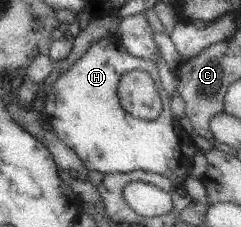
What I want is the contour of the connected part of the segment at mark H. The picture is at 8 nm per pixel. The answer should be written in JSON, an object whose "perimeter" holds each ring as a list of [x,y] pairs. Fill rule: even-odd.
{"perimeter":[[[113,35],[102,37],[83,52],[81,58],[55,79],[47,97],[43,114],[45,120],[51,124],[55,134],[81,159],[83,167],[89,170],[96,170],[101,174],[107,173],[126,173],[132,170],[144,170],[150,173],[157,173],[171,179],[171,182],[181,186],[185,176],[188,174],[190,158],[195,155],[195,147],[191,141],[191,134],[187,133],[178,122],[178,118],[171,115],[169,100],[171,94],[161,87],[158,77],[158,69],[153,62],[146,59],[138,59],[127,53],[120,46],[117,38]],[[130,70],[143,70],[148,72],[155,83],[159,93],[162,110],[157,118],[143,120],[132,117],[119,105],[118,95],[116,94],[117,83],[120,76]]]}

